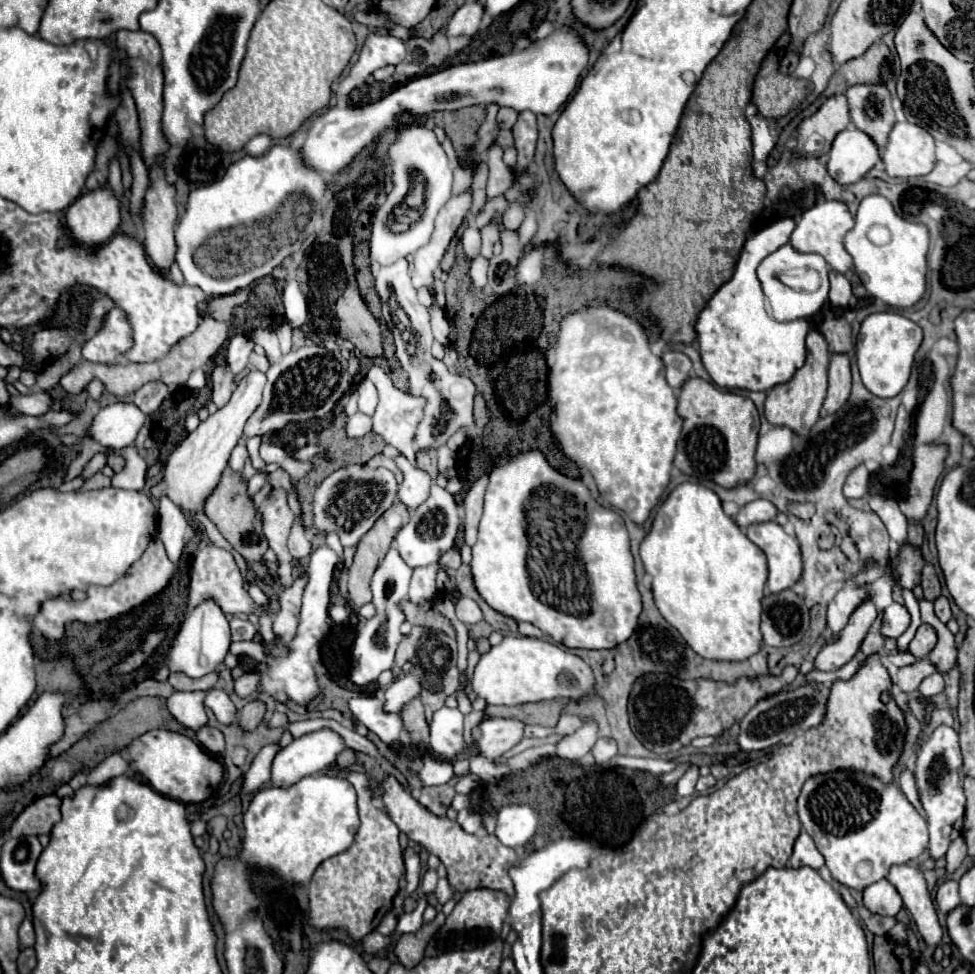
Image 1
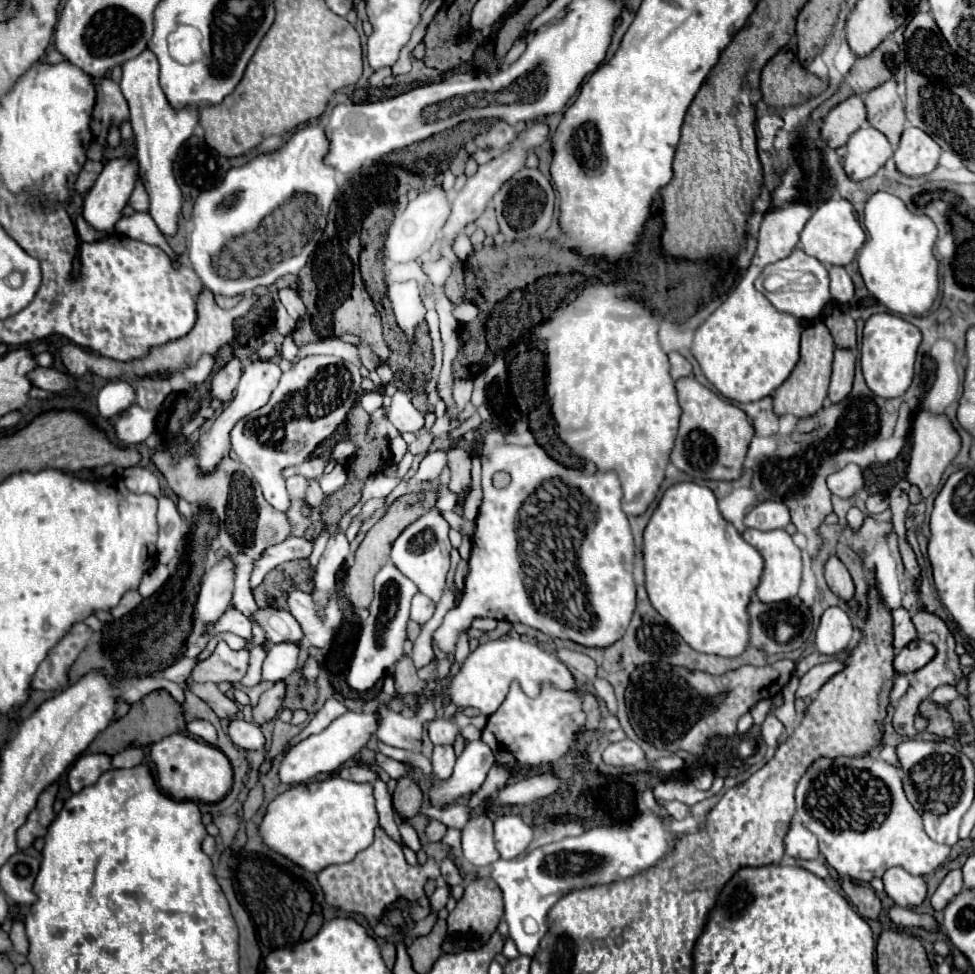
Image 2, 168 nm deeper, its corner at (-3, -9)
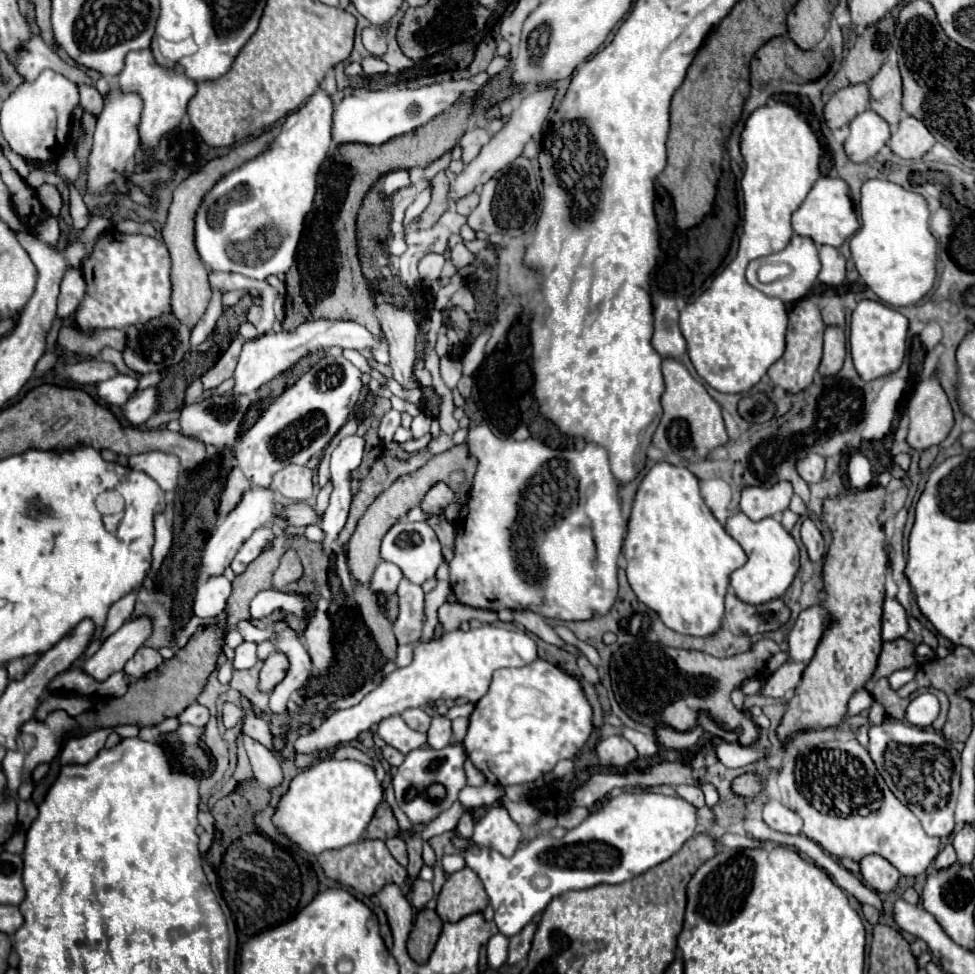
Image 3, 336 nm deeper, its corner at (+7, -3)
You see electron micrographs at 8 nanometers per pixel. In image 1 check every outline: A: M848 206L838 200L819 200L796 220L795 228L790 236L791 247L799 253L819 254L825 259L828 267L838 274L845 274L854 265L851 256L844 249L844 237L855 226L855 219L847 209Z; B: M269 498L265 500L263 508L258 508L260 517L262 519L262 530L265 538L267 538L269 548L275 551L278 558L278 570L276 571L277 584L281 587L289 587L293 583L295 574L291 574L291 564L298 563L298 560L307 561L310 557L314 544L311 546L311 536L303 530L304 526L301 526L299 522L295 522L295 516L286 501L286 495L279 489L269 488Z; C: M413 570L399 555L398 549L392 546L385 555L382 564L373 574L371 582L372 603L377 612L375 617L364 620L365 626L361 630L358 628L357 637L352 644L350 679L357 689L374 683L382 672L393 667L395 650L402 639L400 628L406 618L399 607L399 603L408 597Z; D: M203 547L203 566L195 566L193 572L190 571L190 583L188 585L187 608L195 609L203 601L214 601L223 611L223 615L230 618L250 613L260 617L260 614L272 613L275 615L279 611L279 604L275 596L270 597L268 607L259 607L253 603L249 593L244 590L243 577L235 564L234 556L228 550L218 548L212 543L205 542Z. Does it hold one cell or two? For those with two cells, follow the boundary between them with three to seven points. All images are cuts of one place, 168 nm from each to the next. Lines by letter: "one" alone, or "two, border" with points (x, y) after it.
A: one
B: two, border (293, 524), (285, 545), (294, 561)
C: one
D: one

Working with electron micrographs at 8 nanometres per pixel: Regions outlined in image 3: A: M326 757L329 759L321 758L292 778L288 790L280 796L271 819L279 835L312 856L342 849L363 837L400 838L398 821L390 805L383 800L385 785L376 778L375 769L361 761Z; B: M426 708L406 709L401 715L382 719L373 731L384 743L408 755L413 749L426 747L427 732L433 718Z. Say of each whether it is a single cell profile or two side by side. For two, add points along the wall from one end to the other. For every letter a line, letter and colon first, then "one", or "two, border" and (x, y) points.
A: two, border (382, 799), (367, 824), (366, 836)
B: two, border (401, 715), (401, 718), (411, 728), (426, 733)

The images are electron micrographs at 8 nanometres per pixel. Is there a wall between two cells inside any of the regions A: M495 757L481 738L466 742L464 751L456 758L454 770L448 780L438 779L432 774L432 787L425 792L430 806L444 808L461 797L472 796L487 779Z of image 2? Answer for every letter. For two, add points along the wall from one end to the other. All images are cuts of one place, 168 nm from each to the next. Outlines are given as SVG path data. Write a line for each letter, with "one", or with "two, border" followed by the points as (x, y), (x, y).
A: one

